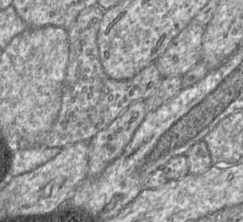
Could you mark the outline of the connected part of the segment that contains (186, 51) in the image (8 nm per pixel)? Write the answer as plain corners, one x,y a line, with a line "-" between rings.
191,21
156,60
163,77
183,76
202,58
205,27

